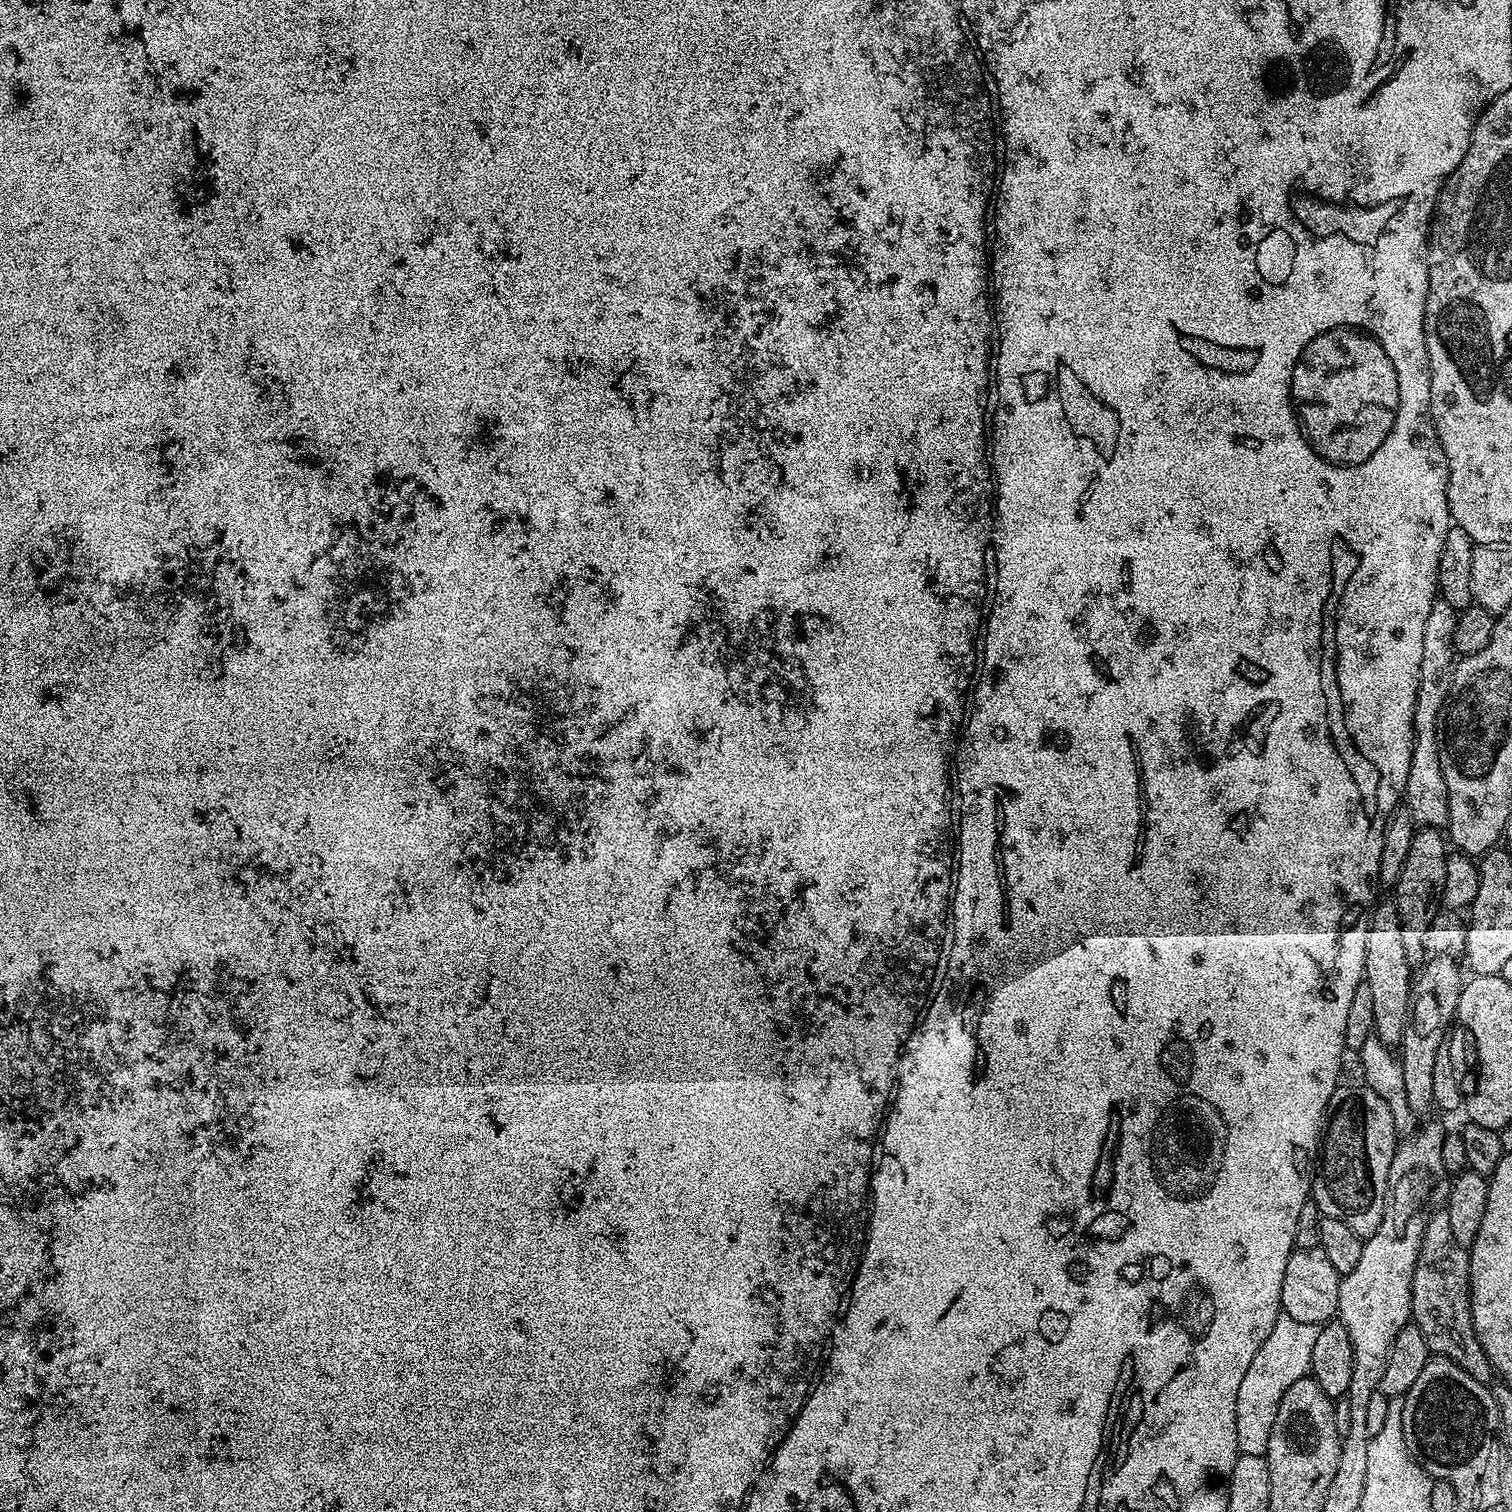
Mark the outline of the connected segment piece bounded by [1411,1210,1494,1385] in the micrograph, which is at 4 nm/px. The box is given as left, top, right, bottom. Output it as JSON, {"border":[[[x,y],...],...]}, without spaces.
{"border":[[[1433,1211],[1428,1216],[1422,1246],[1418,1250],[1418,1262],[1414,1266],[1411,1323],[1422,1330],[1429,1353],[1445,1356],[1450,1362],[1462,1366],[1470,1378],[1478,1378],[1478,1382],[1491,1385],[1494,1369],[1490,1358],[1486,1358],[1486,1350],[1482,1350],[1478,1342],[1472,1321],[1468,1254],[1469,1249],[1462,1247],[1454,1238],[1447,1211]]]}

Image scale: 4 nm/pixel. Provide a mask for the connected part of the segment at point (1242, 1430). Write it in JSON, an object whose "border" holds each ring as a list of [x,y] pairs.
{"border":[[[1280,1315],[1274,1322],[1274,1330],[1266,1337],[1266,1342],[1258,1349],[1258,1354],[1250,1362],[1246,1375],[1242,1377],[1242,1387],[1238,1389],[1236,1403],[1236,1437],[1238,1453],[1255,1452],[1264,1454],[1268,1451],[1270,1430],[1282,1402],[1282,1394],[1294,1386],[1302,1377],[1309,1375],[1314,1358],[1314,1341],[1318,1339],[1321,1325],[1310,1322],[1297,1322],[1294,1318]]]}

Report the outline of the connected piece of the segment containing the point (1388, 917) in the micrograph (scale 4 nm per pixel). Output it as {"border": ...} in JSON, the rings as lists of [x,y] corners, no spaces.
{"border":[[[1377,903],[1368,922],[1363,983],[1370,986],[1370,995],[1374,997],[1375,1039],[1389,1046],[1399,1045],[1408,1021],[1408,1010],[1412,1006],[1414,968],[1406,954],[1405,935],[1395,903]]]}

